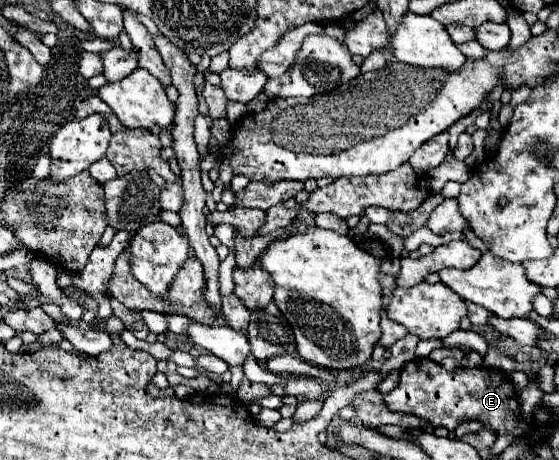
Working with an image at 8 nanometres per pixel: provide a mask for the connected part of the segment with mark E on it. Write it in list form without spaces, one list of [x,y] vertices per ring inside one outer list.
[[[429,357],[413,359],[401,367],[399,385],[389,395],[385,395],[385,403],[391,411],[417,415],[427,419],[433,427],[443,425],[449,431],[453,431],[465,417],[471,421],[481,421],[499,435],[511,431],[519,423],[519,401],[513,391],[513,383],[501,375],[501,371],[475,367],[469,371],[457,369],[449,373]]]

